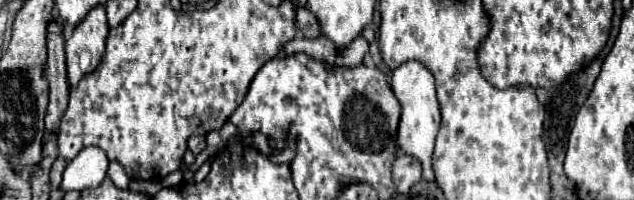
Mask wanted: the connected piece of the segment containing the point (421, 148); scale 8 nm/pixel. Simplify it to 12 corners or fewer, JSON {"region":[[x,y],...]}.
{"region":[[419,61],[393,71],[397,145],[431,169],[441,123],[435,79]]}

